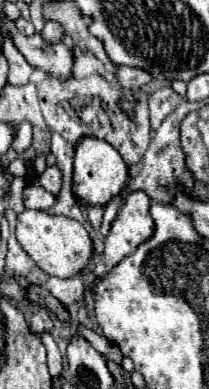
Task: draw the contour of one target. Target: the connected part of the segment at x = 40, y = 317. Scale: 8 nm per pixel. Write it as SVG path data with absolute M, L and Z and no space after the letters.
M39 309L39 311L33 313L31 323L29 323L29 329L31 329L31 335L41 335L41 333L53 329L53 323L51 323L49 315L45 313L45 309Z

